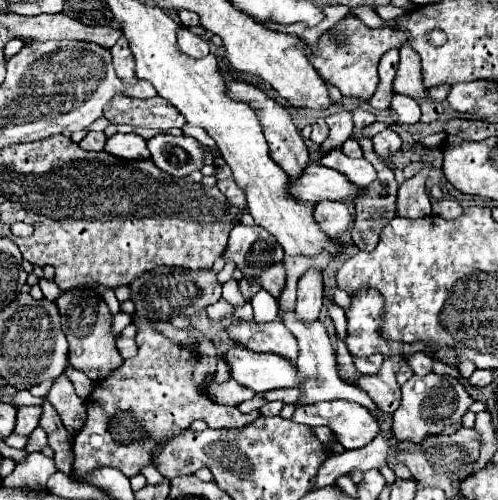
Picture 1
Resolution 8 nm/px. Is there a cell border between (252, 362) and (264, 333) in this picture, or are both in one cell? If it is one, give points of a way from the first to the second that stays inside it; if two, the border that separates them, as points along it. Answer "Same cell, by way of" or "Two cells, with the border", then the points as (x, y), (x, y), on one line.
Two cells, with the border (237, 345), (245, 346), (247, 349), (257, 353), (277, 353), (277, 355), (283, 355), (283, 357), (291, 358), (296, 362)

